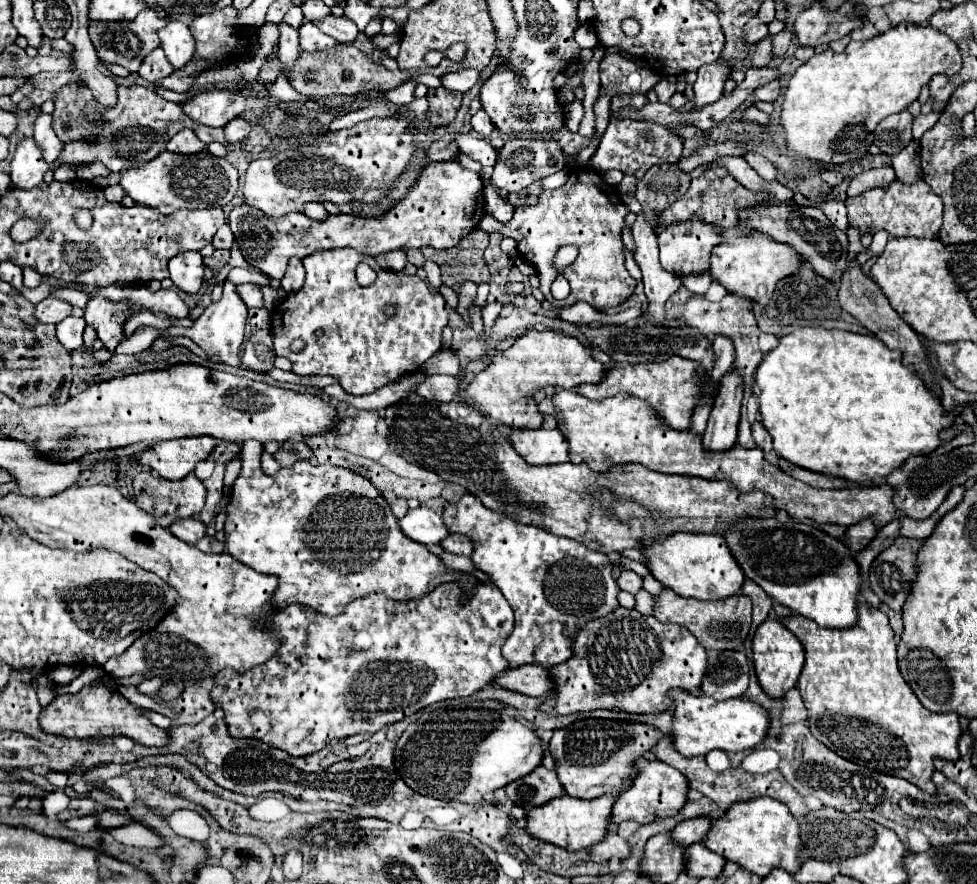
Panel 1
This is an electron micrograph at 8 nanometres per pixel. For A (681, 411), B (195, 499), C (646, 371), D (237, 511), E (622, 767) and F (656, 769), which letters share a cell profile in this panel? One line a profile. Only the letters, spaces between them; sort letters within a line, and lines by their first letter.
A C
B
D
E
F

